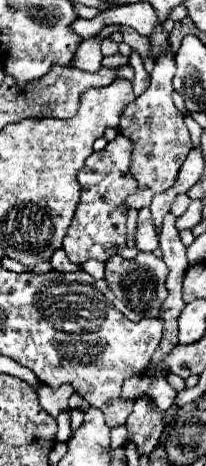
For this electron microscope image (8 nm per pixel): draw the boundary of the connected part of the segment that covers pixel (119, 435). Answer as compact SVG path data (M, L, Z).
M117 426L117 428L113 428L111 430L111 450L115 450L115 448L121 448L123 444L125 444L125 436L127 436L127 430L125 430L125 426Z

